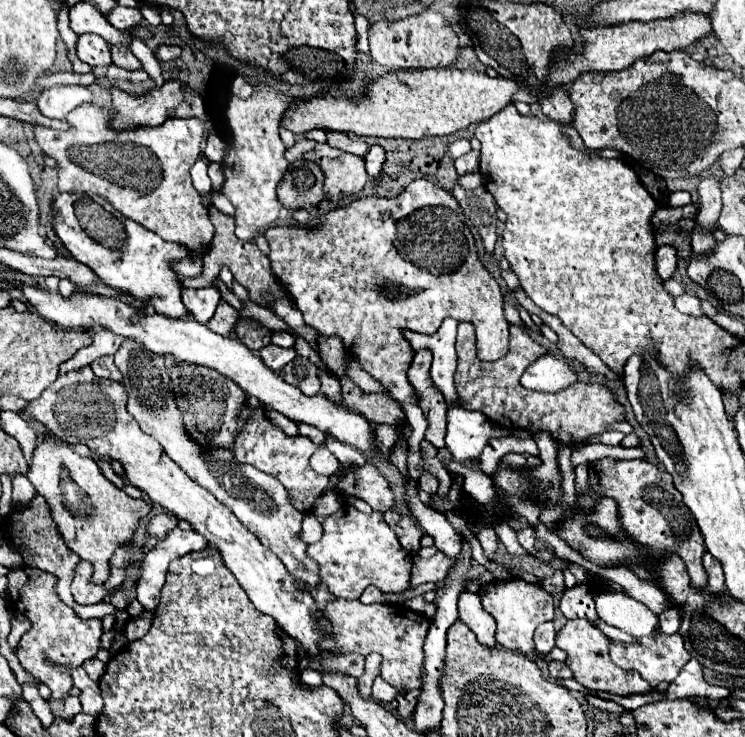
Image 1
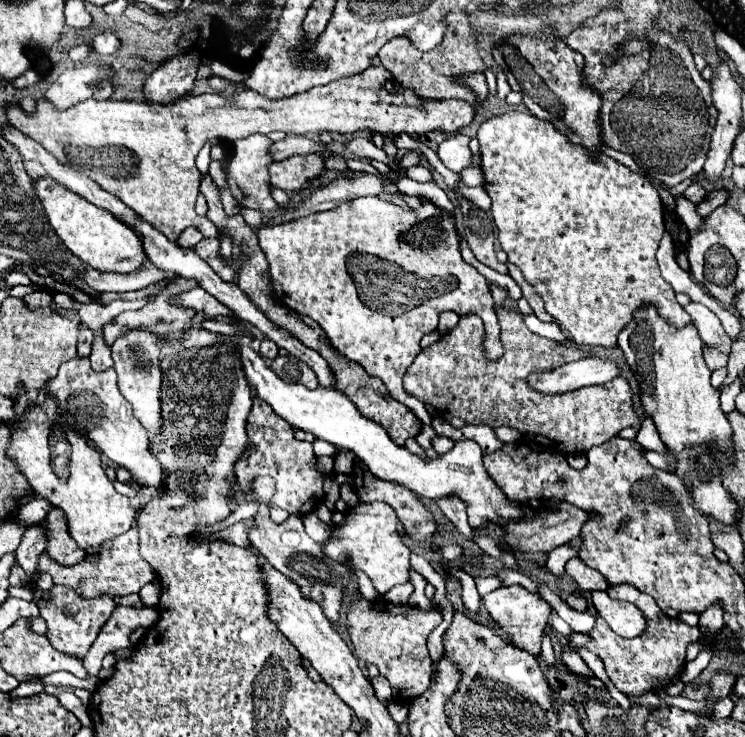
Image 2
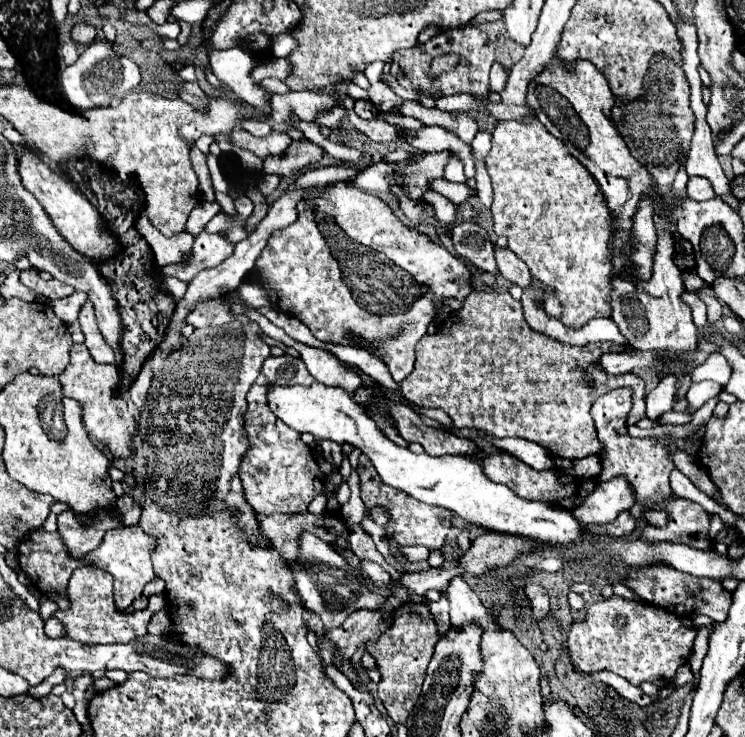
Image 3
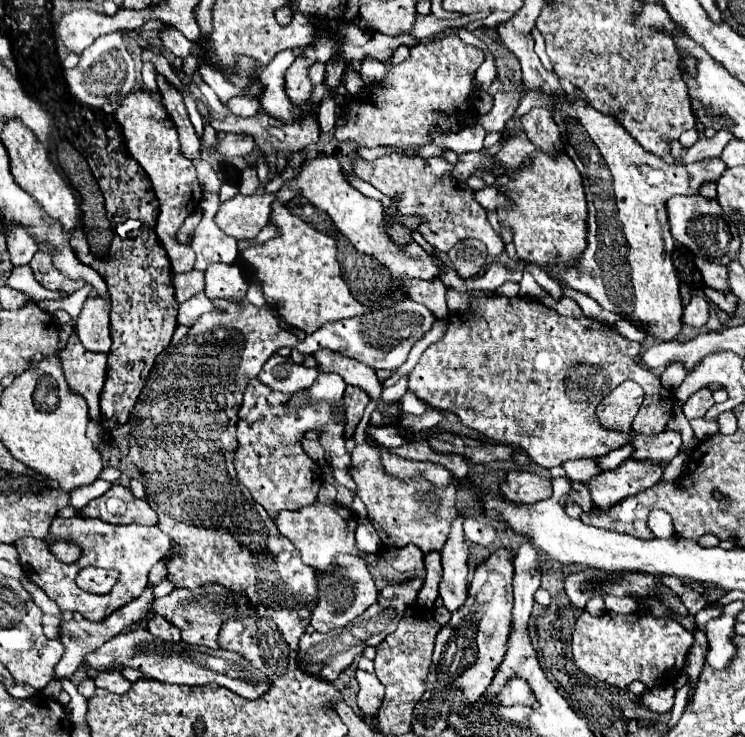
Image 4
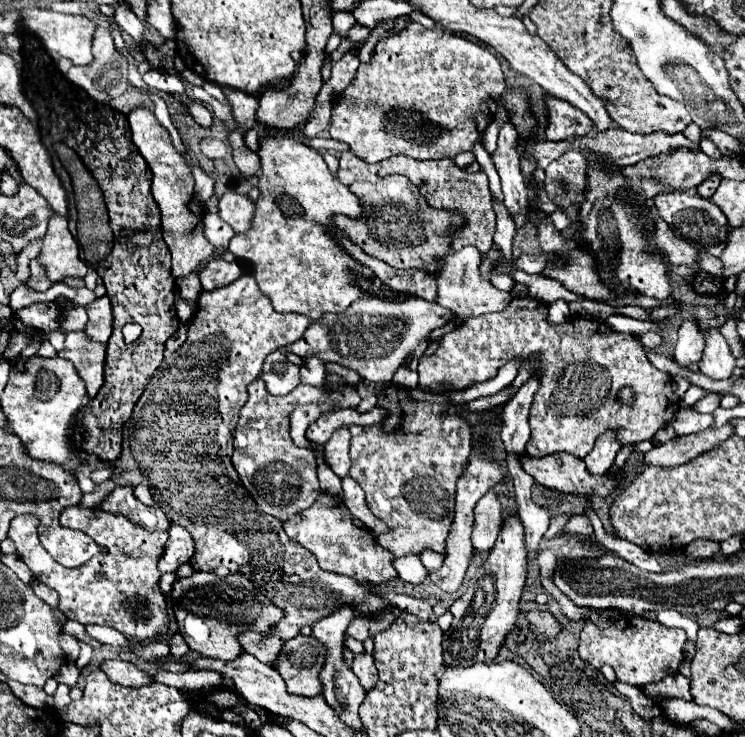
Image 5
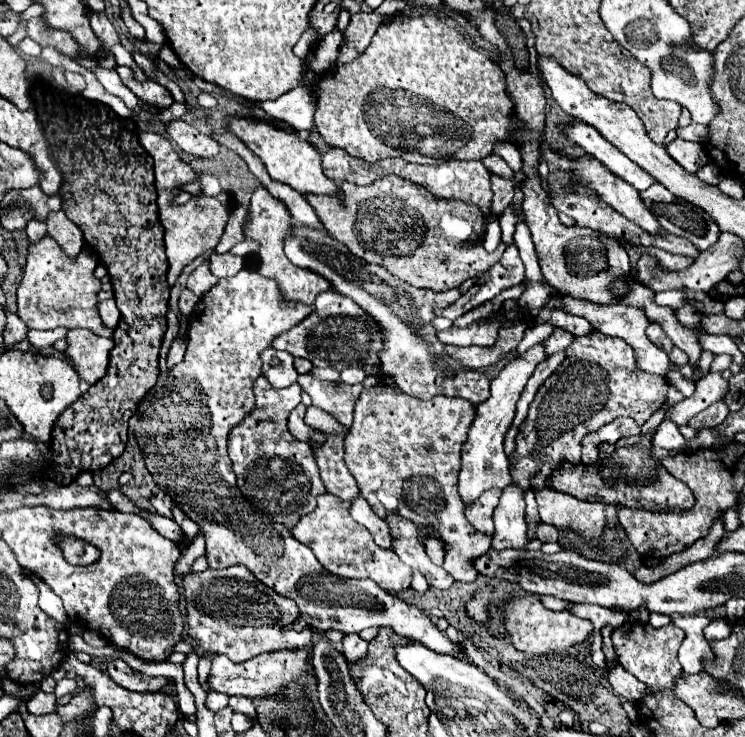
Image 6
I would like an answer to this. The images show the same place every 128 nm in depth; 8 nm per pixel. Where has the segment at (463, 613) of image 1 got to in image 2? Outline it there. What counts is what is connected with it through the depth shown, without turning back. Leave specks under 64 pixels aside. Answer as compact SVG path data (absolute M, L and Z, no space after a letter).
M449 568L448 572L452 576L458 576L460 582L462 582L462 600L464 600L464 606L472 612L476 612L480 608L480 594L476 590L476 582L474 578L463 569Z

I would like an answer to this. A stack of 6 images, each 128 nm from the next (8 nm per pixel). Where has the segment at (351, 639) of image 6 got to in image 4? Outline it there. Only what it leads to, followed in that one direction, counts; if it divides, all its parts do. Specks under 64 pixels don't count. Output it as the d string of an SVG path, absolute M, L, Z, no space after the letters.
M356 668L356 682L360 686L358 690L358 706L362 710L362 716L372 716L376 714L376 708L380 706L380 700L384 696L384 686L376 678L376 674L364 672Z

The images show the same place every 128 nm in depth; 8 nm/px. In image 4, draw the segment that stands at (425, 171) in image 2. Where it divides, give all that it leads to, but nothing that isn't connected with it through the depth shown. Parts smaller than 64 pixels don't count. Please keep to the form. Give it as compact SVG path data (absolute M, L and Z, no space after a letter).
M482 188L474 194L474 198L490 212L498 212L499 208L507 209L511 206L511 201L508 200L504 195L499 194L497 188Z

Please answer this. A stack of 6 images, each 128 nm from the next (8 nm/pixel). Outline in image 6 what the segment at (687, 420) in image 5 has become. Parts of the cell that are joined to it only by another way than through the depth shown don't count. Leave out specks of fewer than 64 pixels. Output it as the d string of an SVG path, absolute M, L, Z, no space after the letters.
M720 400L720 402L714 402L714 404L710 404L706 410L702 410L700 414L696 414L692 420L690 420L690 426L694 428L694 430L700 430L700 428L718 428L722 422L724 422L724 418L728 416L728 406L726 406L726 402L724 400Z

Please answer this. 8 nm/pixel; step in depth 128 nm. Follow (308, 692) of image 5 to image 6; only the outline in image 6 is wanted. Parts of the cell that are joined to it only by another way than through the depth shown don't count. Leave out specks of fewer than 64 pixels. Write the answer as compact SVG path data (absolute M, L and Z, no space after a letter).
M280 650L280 652L268 652L260 654L252 660L234 664L226 656L214 656L212 670L208 676L208 688L212 692L224 692L228 696L246 696L256 698L262 694L278 694L282 686L288 686L290 682L300 680L306 676L306 664L308 664L310 652L306 650Z

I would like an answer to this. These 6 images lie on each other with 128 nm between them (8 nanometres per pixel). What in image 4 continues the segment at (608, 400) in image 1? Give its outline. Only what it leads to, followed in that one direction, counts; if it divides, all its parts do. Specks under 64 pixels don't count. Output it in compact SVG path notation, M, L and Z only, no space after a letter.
M482 296L472 302L470 312L450 314L444 338L426 348L420 362L410 372L408 388L430 408L454 412L464 426L482 432L493 441L522 448L528 456L550 456L552 468L560 466L564 460L604 456L628 444L628 434L602 428L596 416L596 404L624 380L638 382L646 392L640 412L632 422L632 432L652 436L664 430L672 416L676 396L672 390L662 388L660 378L650 368L640 364L640 354L640 342L624 338L610 324L602 324L594 318L560 316L542 302L520 296Z

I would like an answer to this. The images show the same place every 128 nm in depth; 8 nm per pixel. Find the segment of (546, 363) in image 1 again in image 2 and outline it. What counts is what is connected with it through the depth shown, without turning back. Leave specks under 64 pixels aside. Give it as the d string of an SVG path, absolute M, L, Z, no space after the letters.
M596 356L584 358L570 364L564 364L556 370L548 370L542 374L530 374L528 382L534 390L542 394L562 394L582 386L604 384L620 376L620 368L612 358Z

